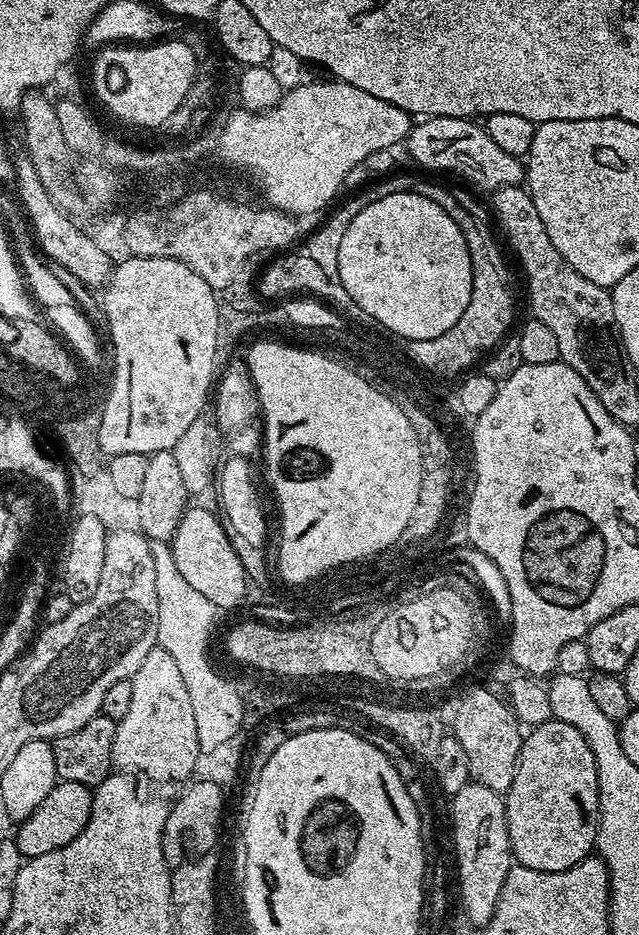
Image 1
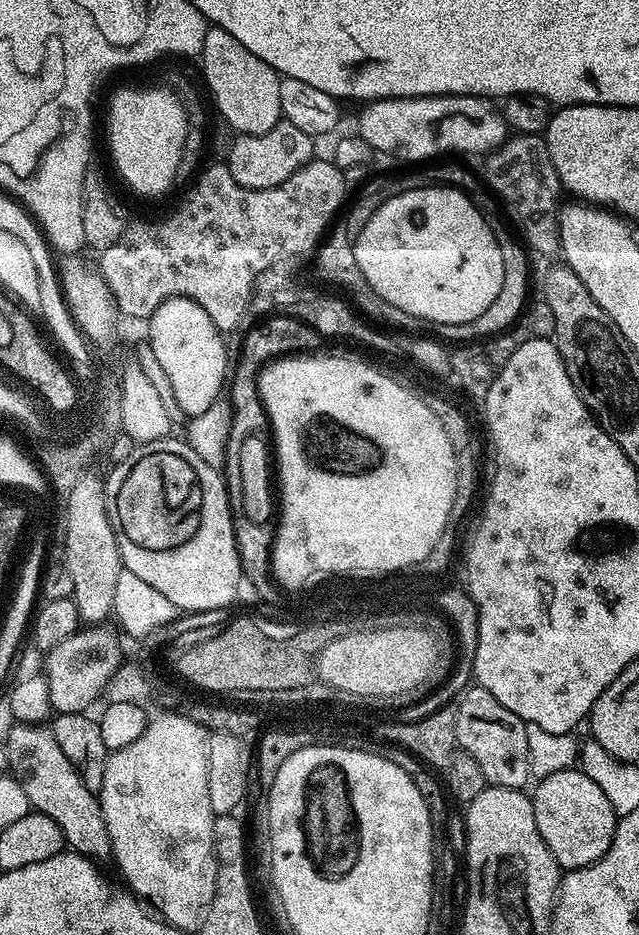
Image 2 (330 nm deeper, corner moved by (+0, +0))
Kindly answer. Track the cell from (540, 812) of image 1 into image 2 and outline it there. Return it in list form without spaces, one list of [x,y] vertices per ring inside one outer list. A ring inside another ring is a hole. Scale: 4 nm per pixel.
[[[576,766],[541,779],[536,785],[536,793],[533,791],[530,796],[534,822],[538,822],[538,832],[561,869],[585,868],[598,862],[610,850],[618,819],[602,789]]]

